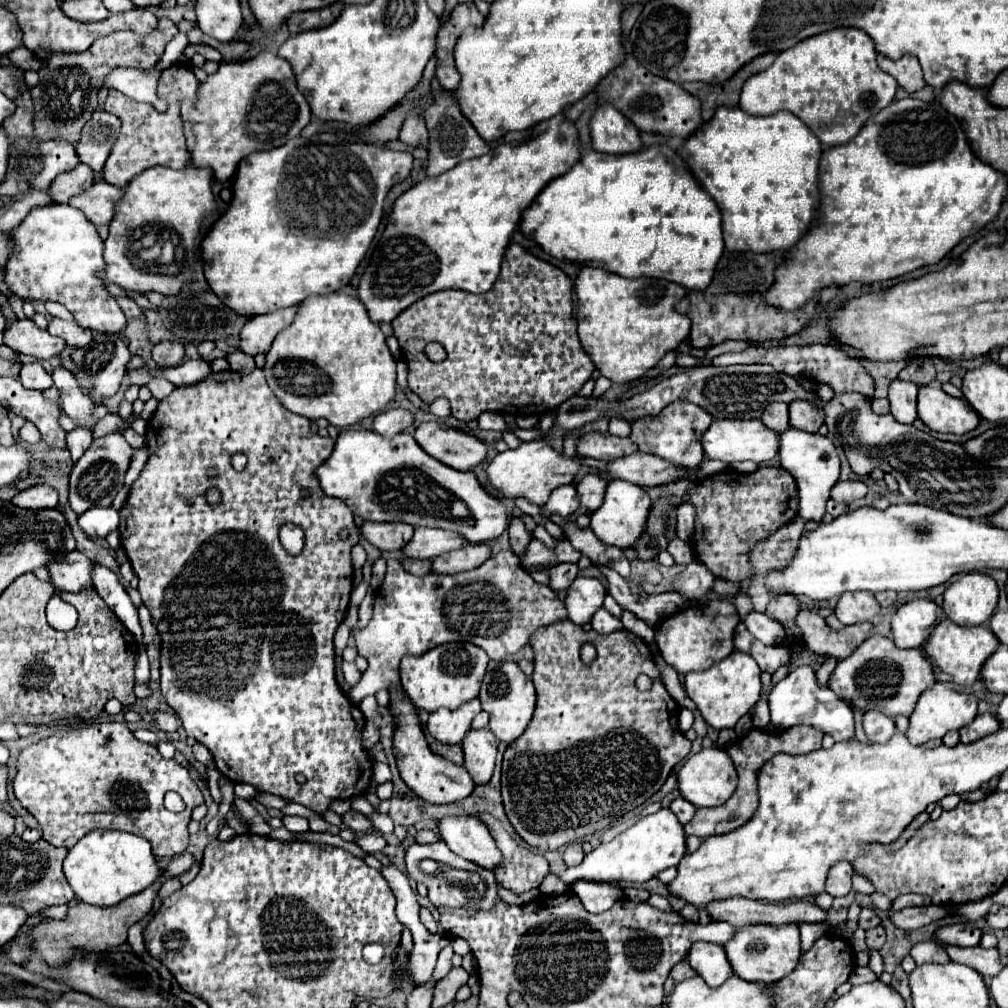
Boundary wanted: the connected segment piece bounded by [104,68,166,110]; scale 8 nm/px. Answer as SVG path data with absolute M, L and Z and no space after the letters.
M116 68L112 74L108 74L108 78L104 78L104 88L116 88L138 102L148 102L158 110L166 110L166 102L158 102L156 96L158 78L160 72L144 74L144 70L138 68Z

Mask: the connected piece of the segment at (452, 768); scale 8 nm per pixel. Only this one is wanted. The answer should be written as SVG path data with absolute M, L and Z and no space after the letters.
M388 690L390 694L390 714L394 716L394 756L398 762L398 770L402 780L426 802L430 804L450 804L450 802L458 802L462 798L468 798L474 790L474 780L470 778L470 774L464 770L464 766L456 766L448 760L444 760L442 756L432 754L432 750L428 748L426 736L422 732L420 720L418 720L418 710L416 706L408 700L408 696L404 694L404 690Z

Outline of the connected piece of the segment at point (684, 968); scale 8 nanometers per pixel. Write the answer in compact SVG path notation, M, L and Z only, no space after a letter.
M686 960L678 962L678 964L672 968L672 972L670 972L668 980L666 980L664 994L670 994L678 982L682 982L682 980L686 980L686 978L694 978L694 976L696 976L696 970L694 970Z

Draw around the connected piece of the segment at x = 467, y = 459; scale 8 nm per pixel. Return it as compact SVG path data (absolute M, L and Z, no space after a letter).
M440 422L420 424L414 438L424 452L454 470L472 470L486 458L486 446L478 438Z

